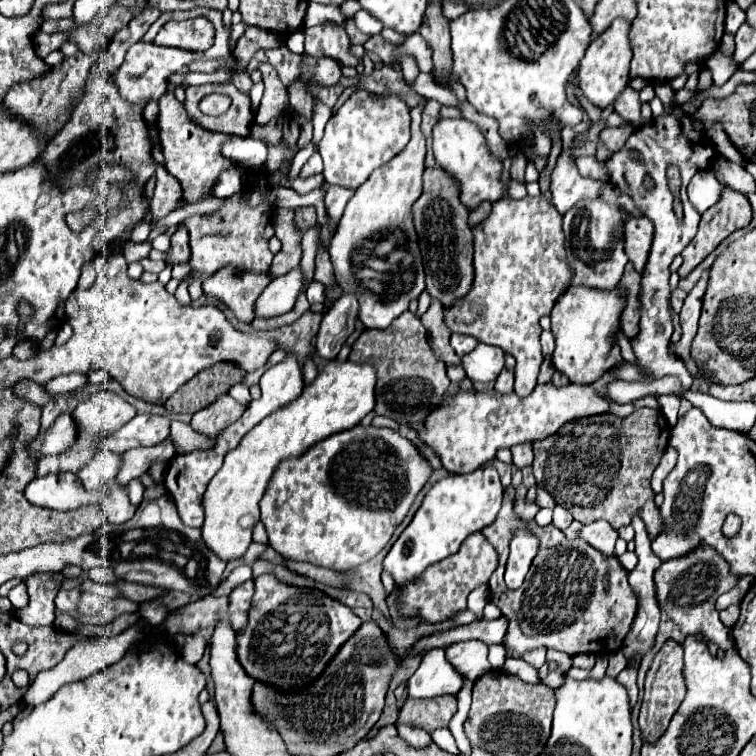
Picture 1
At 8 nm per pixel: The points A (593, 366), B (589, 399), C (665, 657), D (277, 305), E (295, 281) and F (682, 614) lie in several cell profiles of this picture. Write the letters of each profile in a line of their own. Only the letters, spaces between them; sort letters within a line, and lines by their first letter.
A
B
C
D E
F

